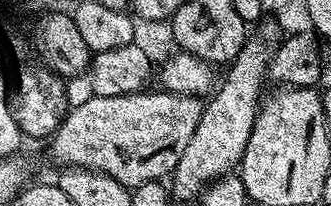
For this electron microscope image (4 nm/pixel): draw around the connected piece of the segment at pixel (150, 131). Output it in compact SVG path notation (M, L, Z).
M125 94L107 98L87 97L87 102L76 105L59 124L59 128L49 139L50 154L62 168L94 170L97 174L112 176L120 185L133 188L145 182L156 182L170 176L177 166L177 161L184 153L197 122L201 118L203 103L192 94Z

